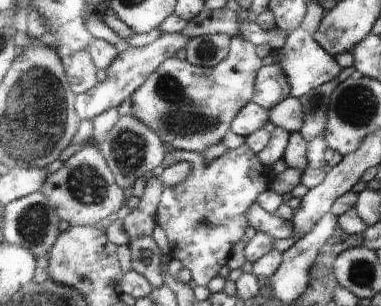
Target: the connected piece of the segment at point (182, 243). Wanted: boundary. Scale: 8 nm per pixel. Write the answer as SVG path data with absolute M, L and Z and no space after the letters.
M247 143L211 162L195 151L179 152L179 160L193 162L193 176L175 190L165 190L163 206L159 210L159 222L171 240L171 254L190 270L197 284L209 286L209 282L221 274L229 264L233 248L244 239L249 228L249 209L259 203L259 197L271 190L272 176Z

